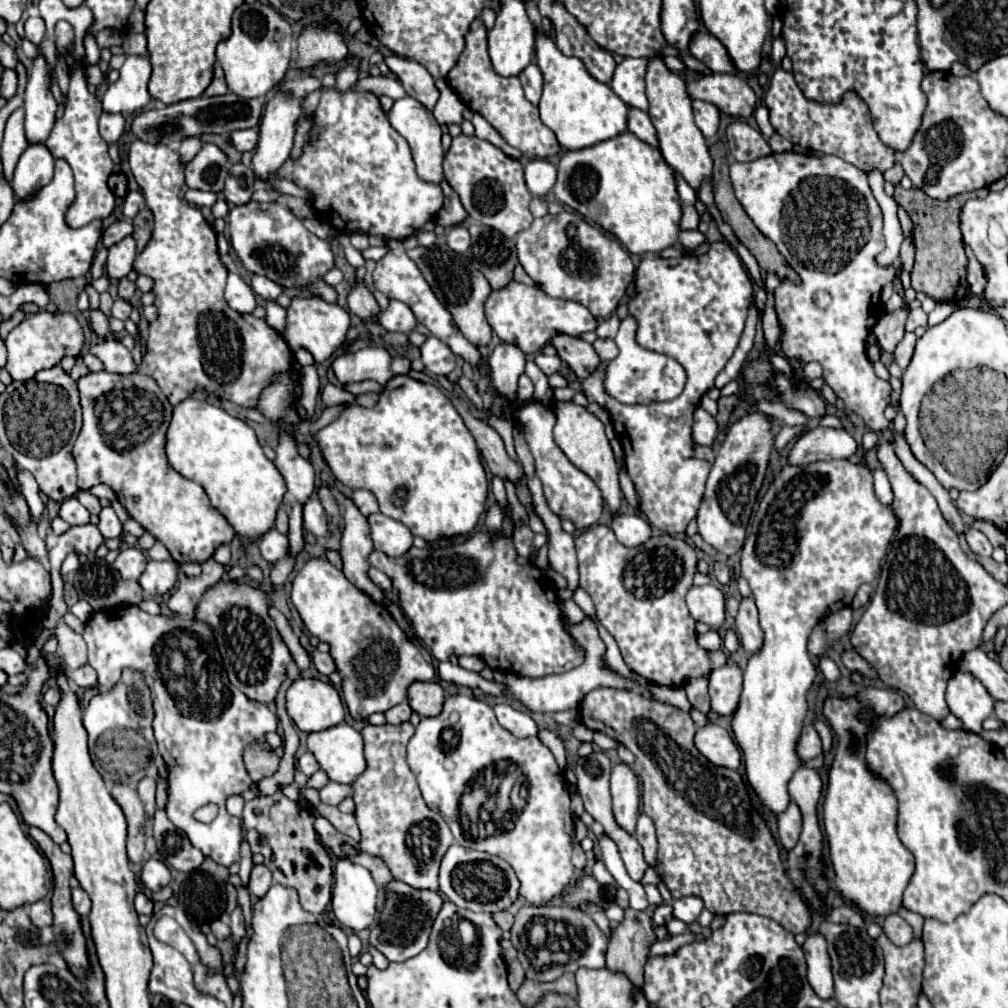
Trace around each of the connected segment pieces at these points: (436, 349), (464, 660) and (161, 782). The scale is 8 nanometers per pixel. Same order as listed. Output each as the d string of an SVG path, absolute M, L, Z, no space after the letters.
M430 335L426 343L420 347L422 351L422 363L424 367L434 375L448 375L456 367L456 355L450 351L446 343L442 343L438 337Z
M462 655L462 657L458 657L458 663L460 663L460 667L464 667L468 671L482 671L486 667L486 663L480 657L466 657L466 655Z
M158 776L156 778L156 783L157 783L157 786L156 786L156 805L157 805L157 808L163 809L163 808L165 808L166 801L168 798L167 780Z

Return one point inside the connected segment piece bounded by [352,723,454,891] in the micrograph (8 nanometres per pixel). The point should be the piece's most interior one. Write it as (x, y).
(396, 824)

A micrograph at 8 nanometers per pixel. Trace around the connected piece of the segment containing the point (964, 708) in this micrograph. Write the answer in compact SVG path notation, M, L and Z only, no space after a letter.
M954 673L948 681L946 701L950 711L964 723L966 731L980 733L982 721L994 713L994 699L972 673Z

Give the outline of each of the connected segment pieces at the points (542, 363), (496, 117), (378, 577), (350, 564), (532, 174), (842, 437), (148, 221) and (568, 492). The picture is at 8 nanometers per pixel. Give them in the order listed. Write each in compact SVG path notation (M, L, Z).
M538 353L534 361L536 361L536 365L538 365L546 375L556 373L556 371L560 369L560 363L562 363L558 355L544 355L544 353Z
M474 19L470 31L466 33L466 49L462 51L456 67L448 73L448 85L462 97L462 101L476 113L484 115L484 119L516 149L522 151L524 157L552 157L560 151L560 143L556 135L542 125L538 117L538 107L534 107L526 97L518 77L500 77L494 73L490 57L488 57L488 41L486 27L482 19Z
M370 567L370 569L368 569L368 577L370 577L370 579L372 579L372 581L374 581L374 583L376 583L376 585L382 589L382 591L386 591L386 593L392 589L390 579L388 579L388 577L386 577L382 571L378 571L378 569Z
M344 497L344 533L342 533L342 547L340 557L344 563L344 575L350 583L362 589L366 595L374 597L374 601L382 601L384 593L366 577L368 555L372 553L372 539L368 529L368 519L360 513L350 497Z
M532 159L524 167L526 185L532 195L546 195L556 183L556 167L548 159Z
M814 427L802 433L790 451L788 463L808 465L810 461L822 459L848 459L858 451L856 439L844 429Z
M148 209L140 211L134 219L132 219L132 225L134 225L134 233L132 237L136 239L138 243L138 253L142 253L142 249L148 245L148 241L152 239L152 229L154 229L154 221L152 221L152 213Z
M526 401L520 407L520 411L516 415L516 421L518 421L518 429L522 429L522 435L524 435L526 443L528 443L528 447L530 447L532 457L534 457L536 477L542 481L544 497L546 497L550 509L558 517L570 519L576 525L576 529L580 529L580 531L594 525L600 519L602 509L604 509L600 489L596 487L596 483L588 475L580 473L568 461L568 457L558 449L558 445L552 441L552 429L556 425L556 413L552 411L552 407L546 405L546 403Z

